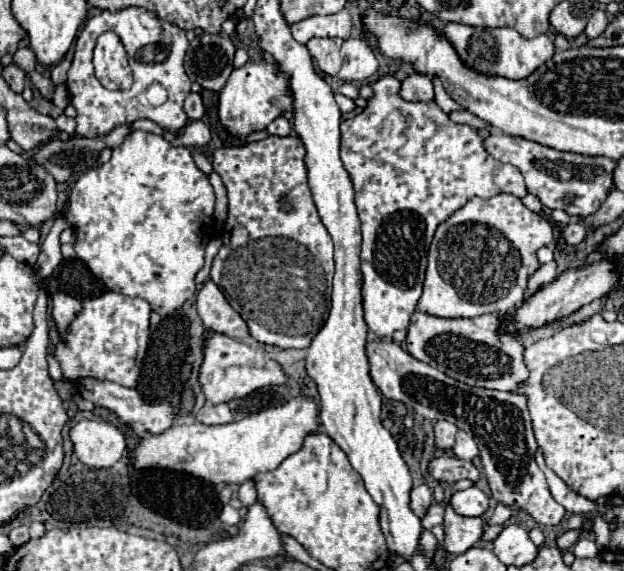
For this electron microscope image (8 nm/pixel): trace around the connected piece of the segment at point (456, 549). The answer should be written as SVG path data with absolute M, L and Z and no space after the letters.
M450 505L446 507L444 517L444 549L452 555L460 555L468 551L484 533L484 521L482 517L464 517L458 515Z

